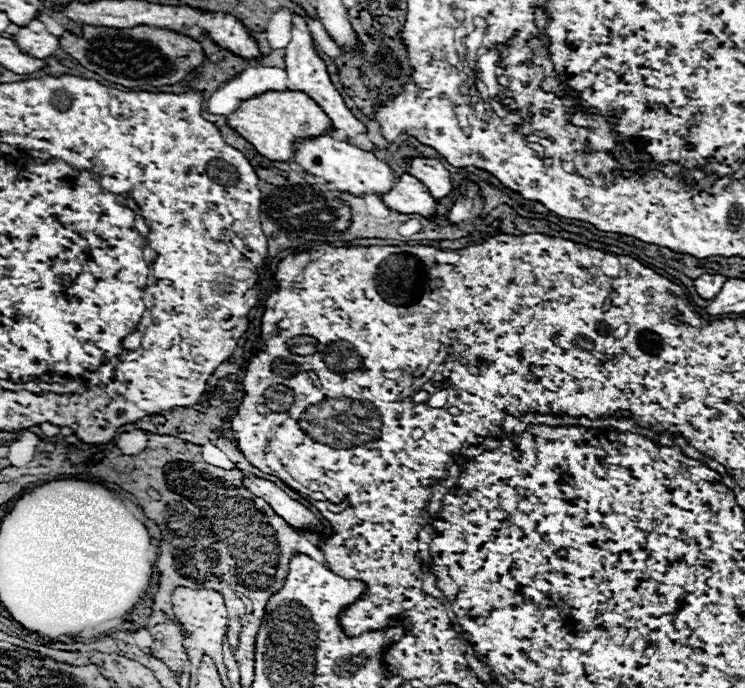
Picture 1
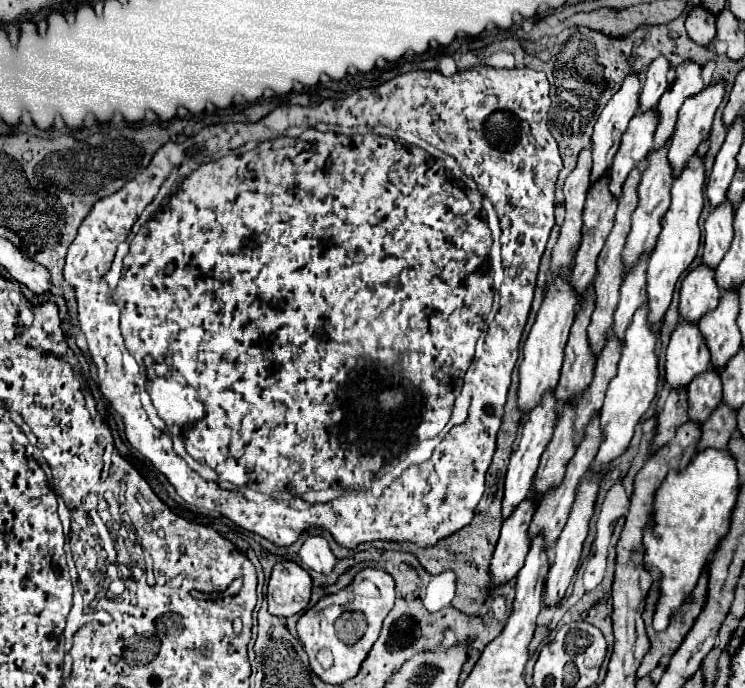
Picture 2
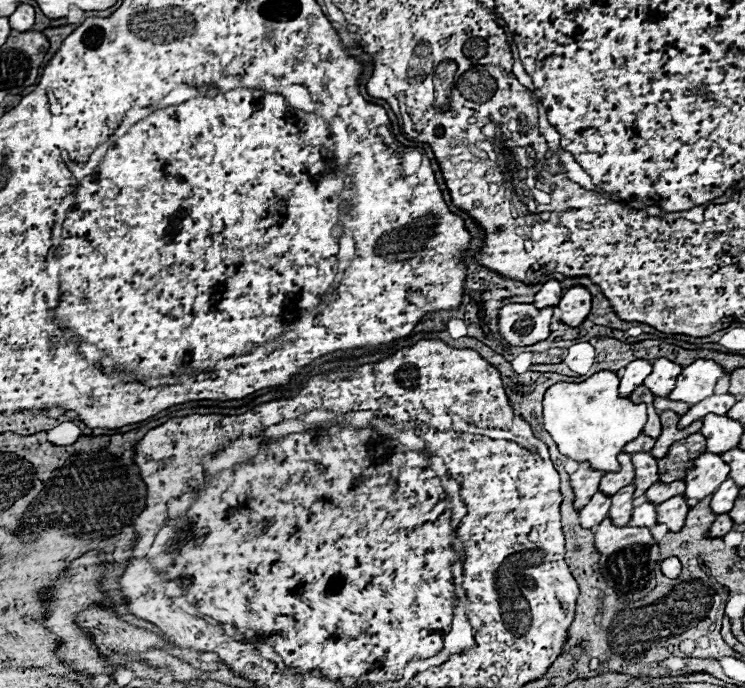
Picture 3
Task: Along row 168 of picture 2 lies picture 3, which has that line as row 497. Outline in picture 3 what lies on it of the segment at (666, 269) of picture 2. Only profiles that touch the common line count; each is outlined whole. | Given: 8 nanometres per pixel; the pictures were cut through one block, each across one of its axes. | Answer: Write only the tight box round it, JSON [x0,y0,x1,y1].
[684,454,728,500]

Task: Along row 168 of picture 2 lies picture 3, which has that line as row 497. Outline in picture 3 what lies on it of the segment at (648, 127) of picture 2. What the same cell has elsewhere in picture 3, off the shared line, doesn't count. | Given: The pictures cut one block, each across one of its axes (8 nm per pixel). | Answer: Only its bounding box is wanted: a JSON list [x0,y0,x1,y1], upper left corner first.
[608,484,634,526]

